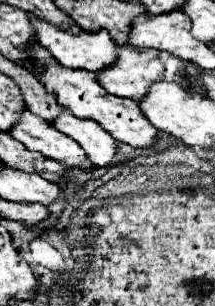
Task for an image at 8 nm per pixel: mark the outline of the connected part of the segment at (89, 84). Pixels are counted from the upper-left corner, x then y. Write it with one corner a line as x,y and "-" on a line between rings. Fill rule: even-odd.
30,45
30,55
34,57
34,73
44,83
44,87
58,97
58,103
66,107
74,117
78,119
92,119
96,121
104,131
108,131
116,141
126,143
130,147
146,149
152,147
158,141
158,131
152,127
152,123
142,115
142,109
132,99
122,99
116,95
110,95
102,89
102,85
96,81
96,75
82,69
68,69
62,67
48,49
40,45

